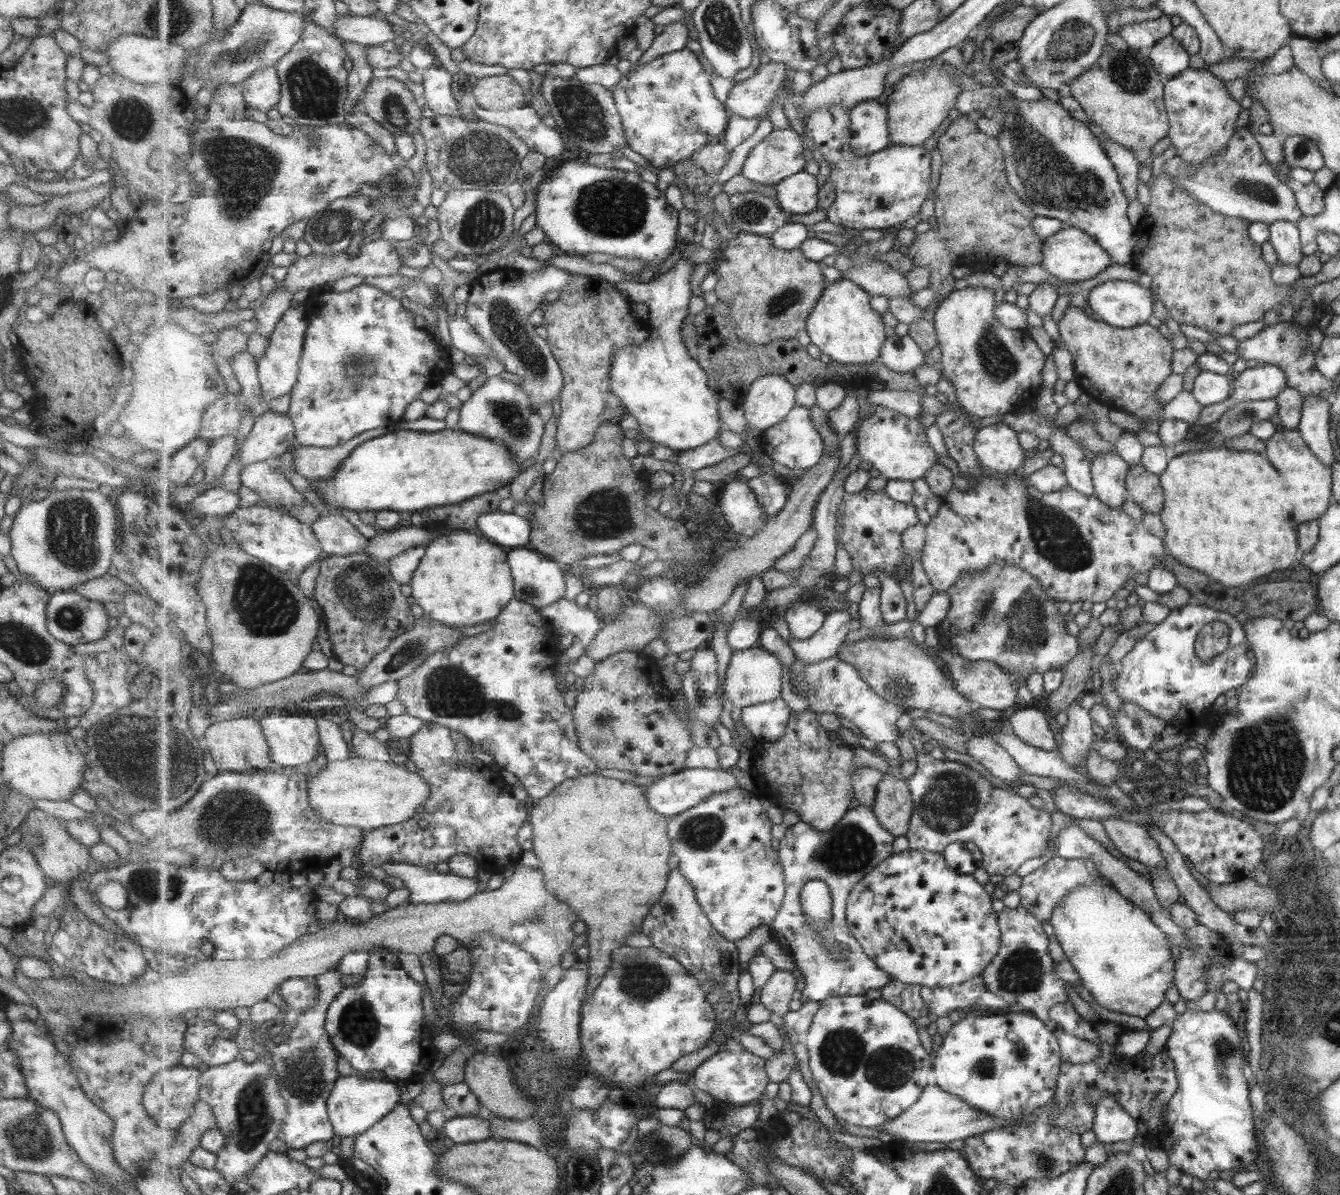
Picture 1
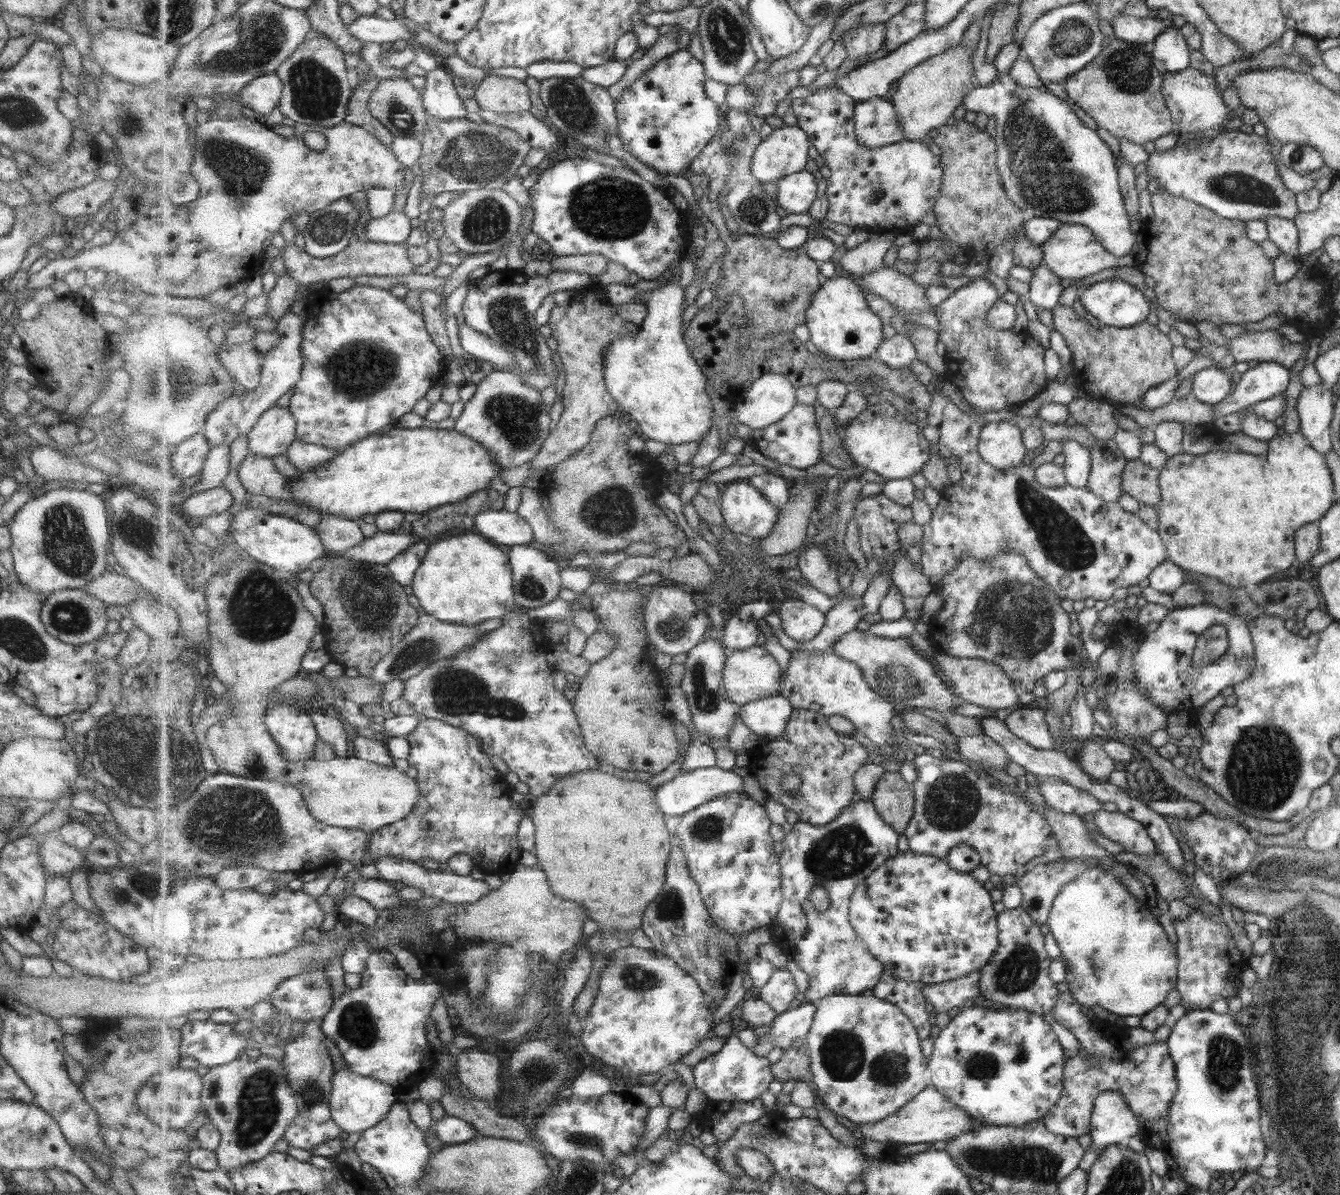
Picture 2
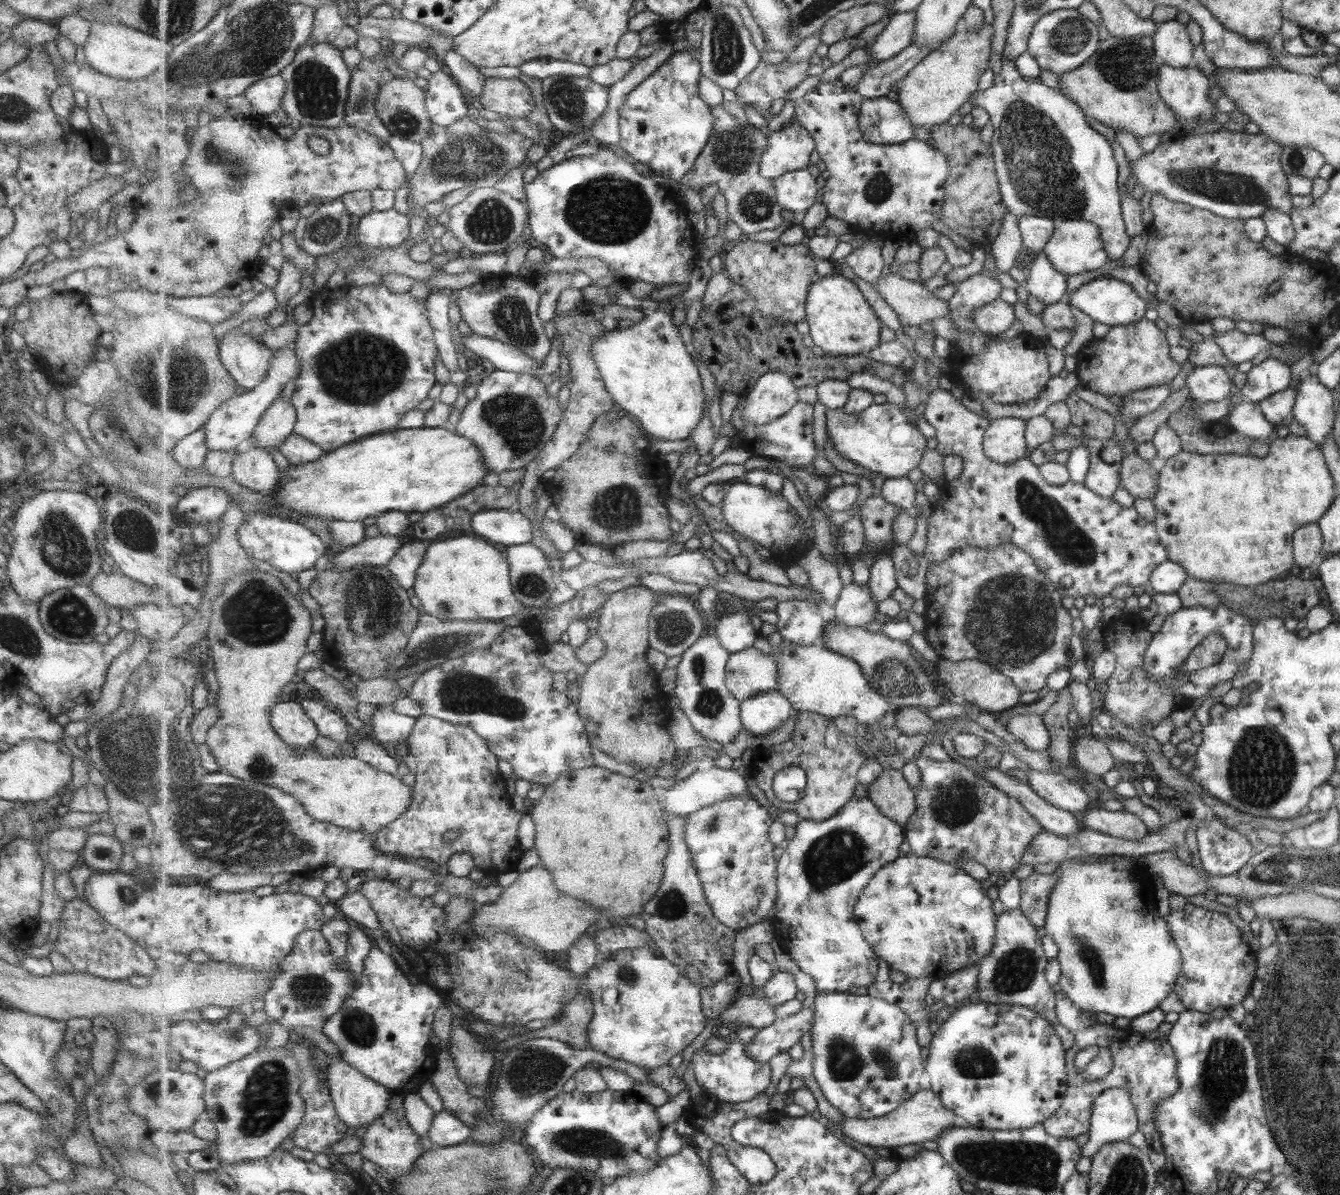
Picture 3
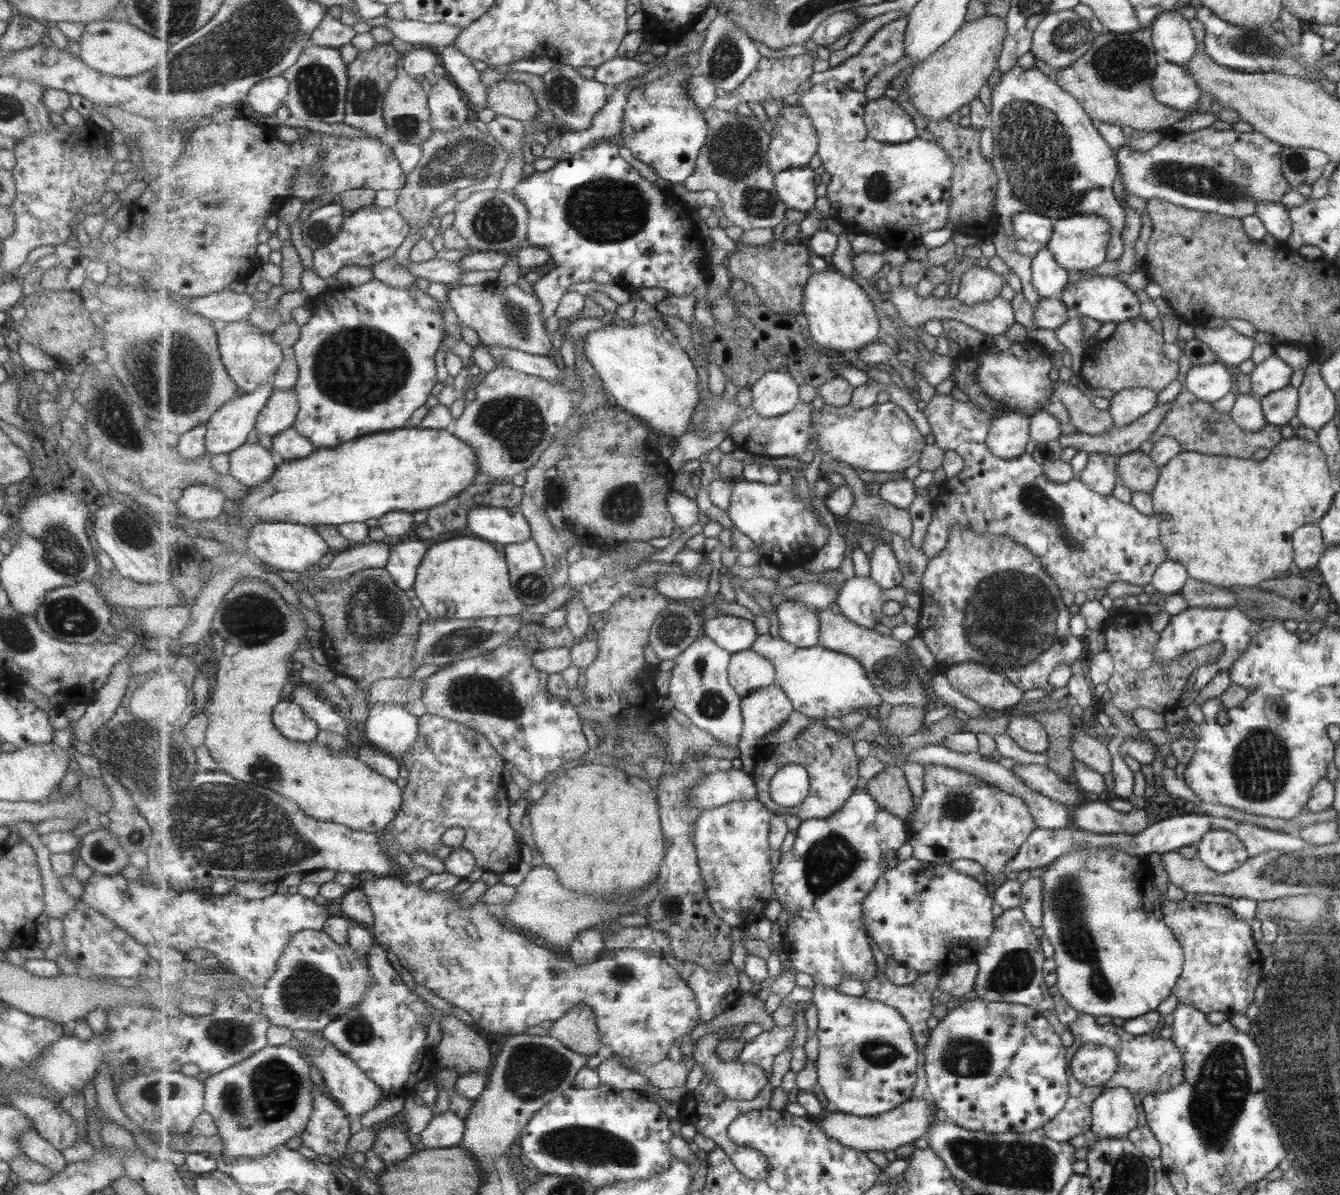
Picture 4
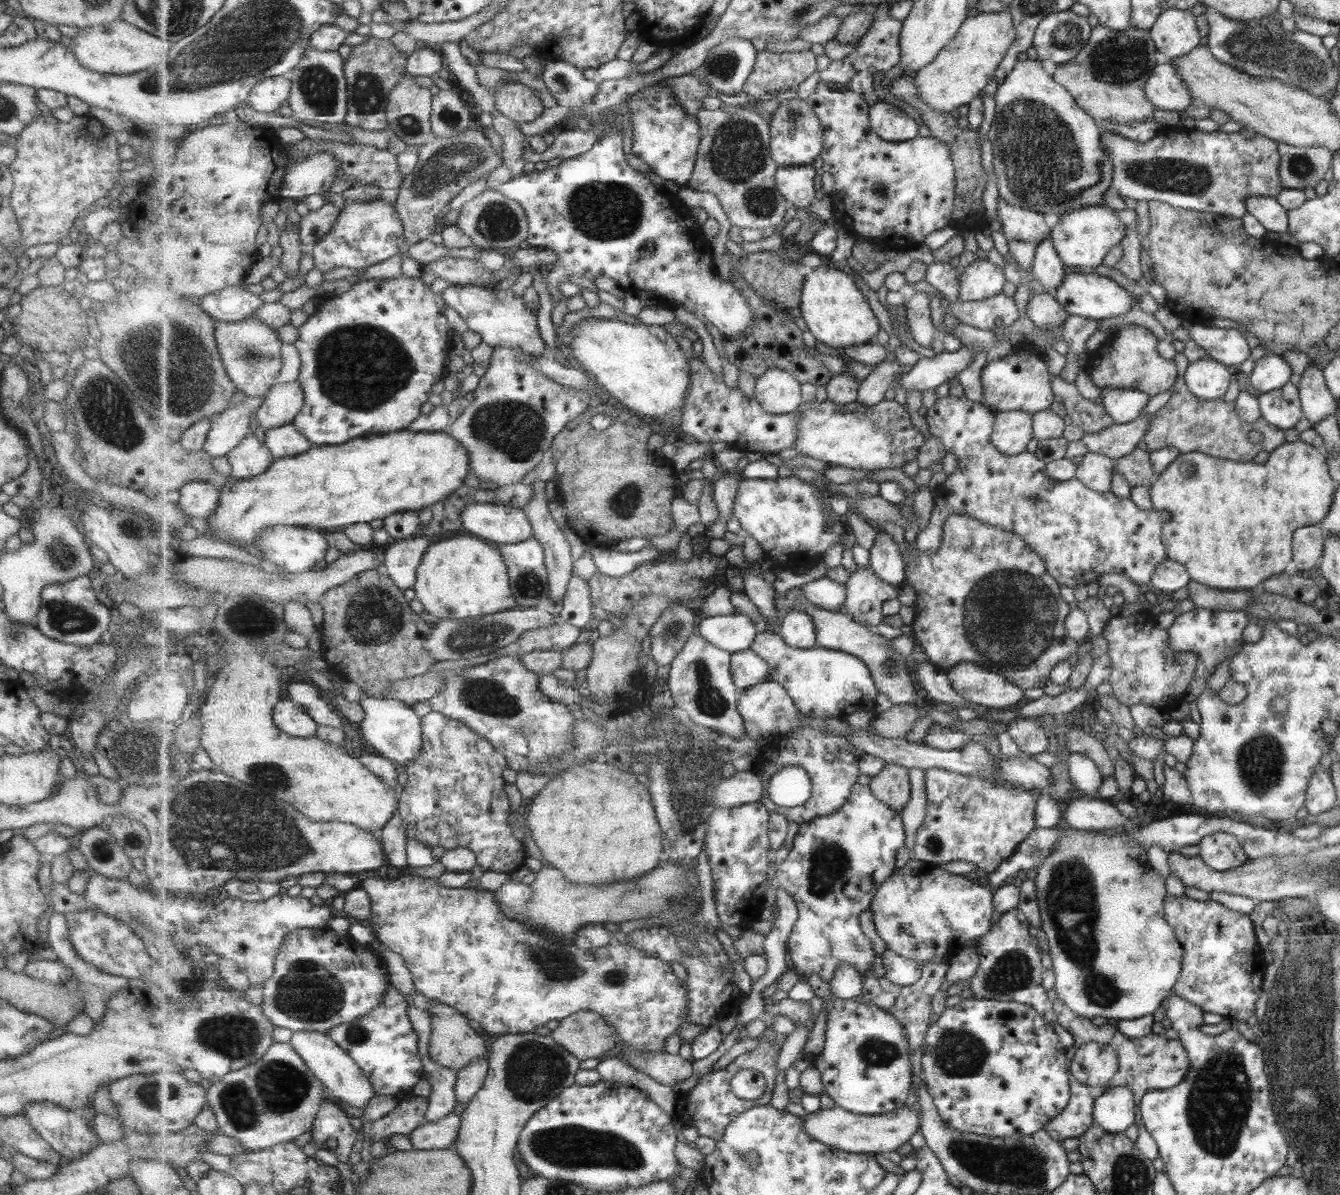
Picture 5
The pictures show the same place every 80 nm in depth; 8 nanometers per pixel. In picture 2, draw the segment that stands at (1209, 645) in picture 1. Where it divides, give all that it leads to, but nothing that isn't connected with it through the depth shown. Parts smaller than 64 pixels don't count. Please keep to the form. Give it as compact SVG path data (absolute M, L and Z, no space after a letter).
M1223 625L1211 628L1211 632L1204 631L1194 647L1191 664L1195 668L1217 664L1227 647L1228 638L1226 637L1226 628Z

